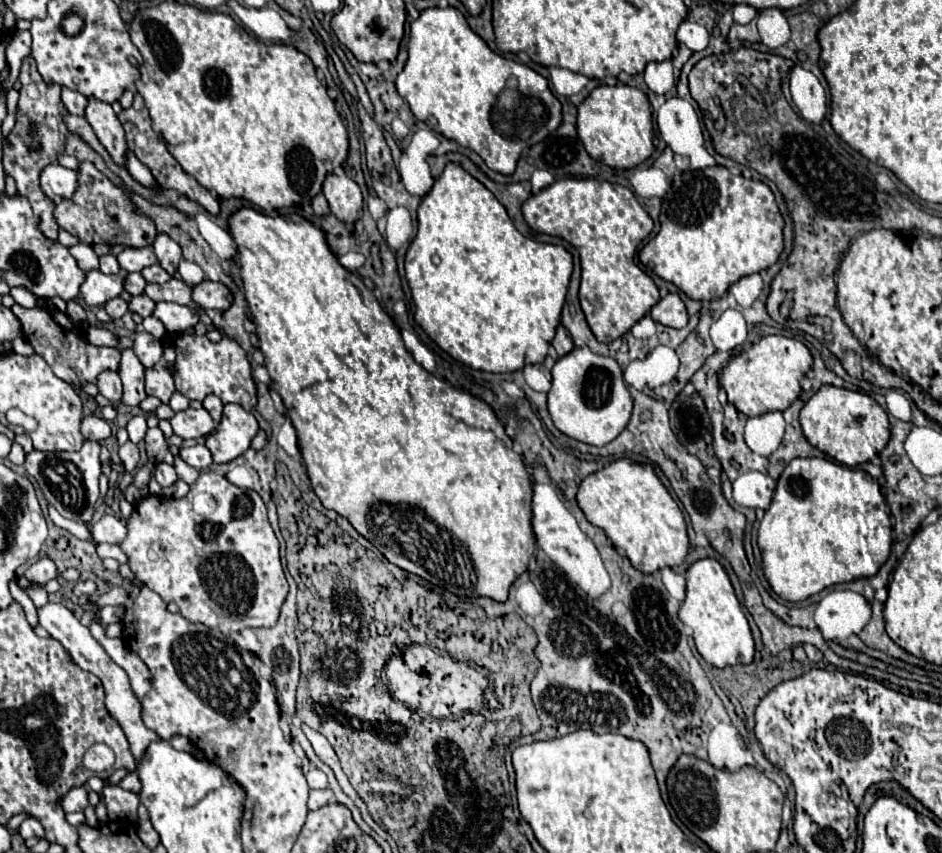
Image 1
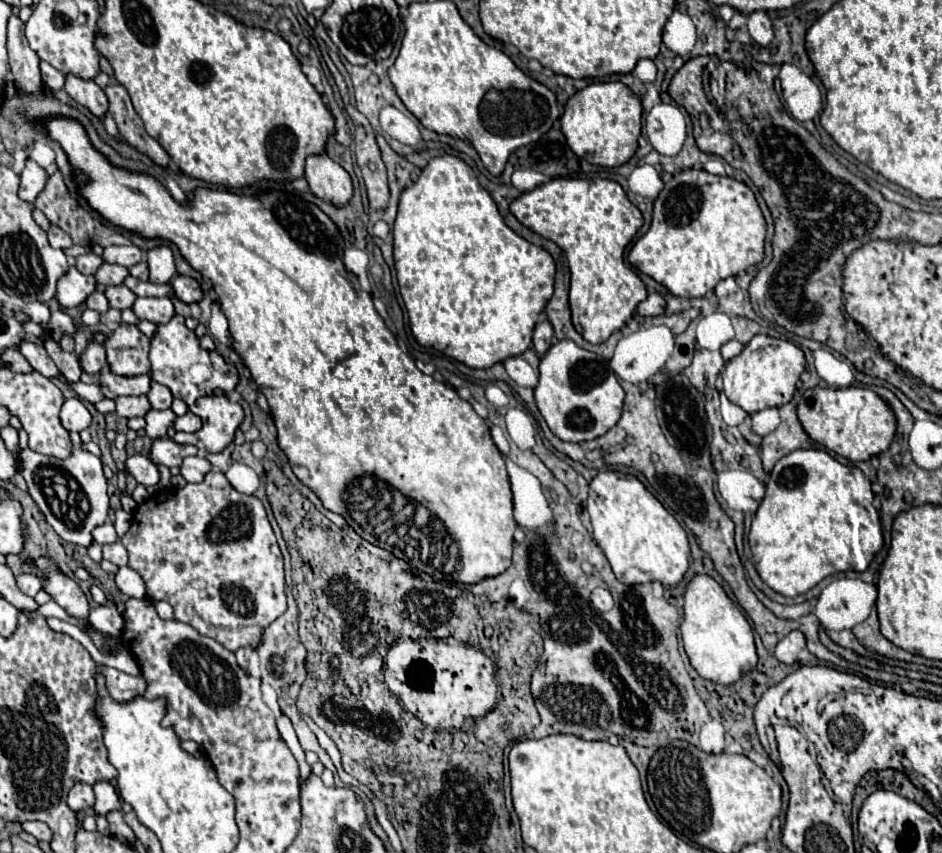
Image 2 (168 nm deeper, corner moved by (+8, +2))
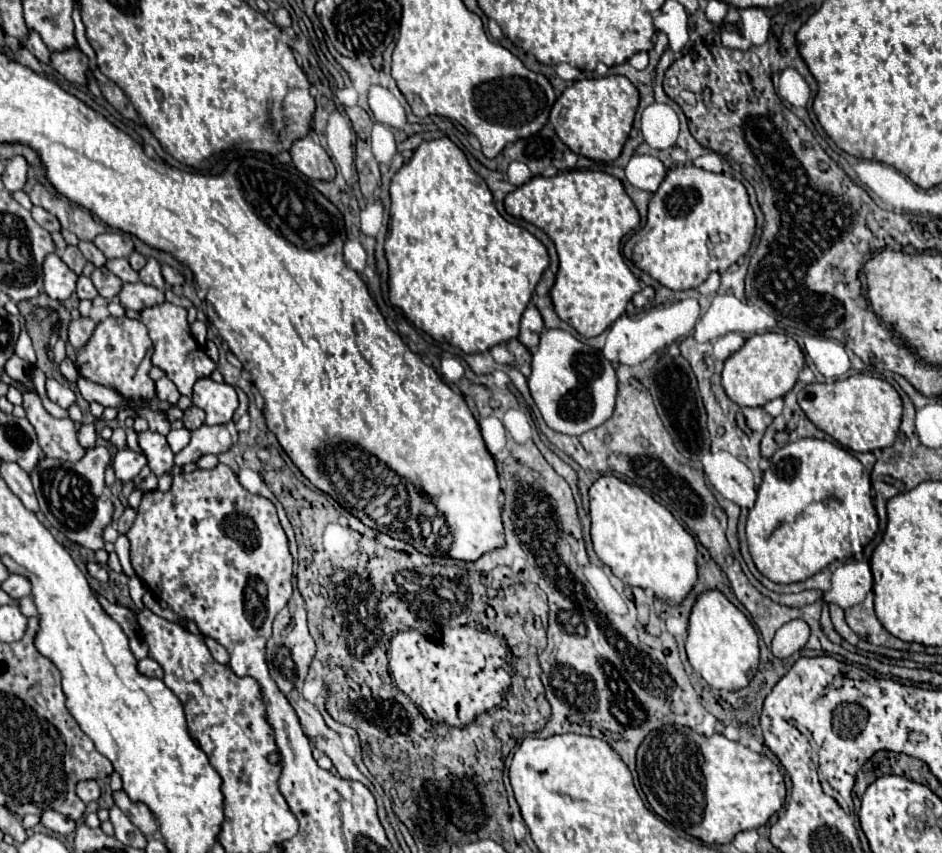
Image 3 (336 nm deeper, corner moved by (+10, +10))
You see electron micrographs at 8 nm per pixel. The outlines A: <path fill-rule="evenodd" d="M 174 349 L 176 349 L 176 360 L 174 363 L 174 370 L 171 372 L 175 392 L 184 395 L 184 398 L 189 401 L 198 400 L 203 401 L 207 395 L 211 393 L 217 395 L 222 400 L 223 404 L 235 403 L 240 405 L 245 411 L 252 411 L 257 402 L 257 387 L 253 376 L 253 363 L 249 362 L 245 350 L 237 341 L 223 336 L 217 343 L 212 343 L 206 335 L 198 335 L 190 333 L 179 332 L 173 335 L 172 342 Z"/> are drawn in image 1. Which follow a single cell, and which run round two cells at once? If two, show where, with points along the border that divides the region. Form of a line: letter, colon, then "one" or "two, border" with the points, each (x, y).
A: one

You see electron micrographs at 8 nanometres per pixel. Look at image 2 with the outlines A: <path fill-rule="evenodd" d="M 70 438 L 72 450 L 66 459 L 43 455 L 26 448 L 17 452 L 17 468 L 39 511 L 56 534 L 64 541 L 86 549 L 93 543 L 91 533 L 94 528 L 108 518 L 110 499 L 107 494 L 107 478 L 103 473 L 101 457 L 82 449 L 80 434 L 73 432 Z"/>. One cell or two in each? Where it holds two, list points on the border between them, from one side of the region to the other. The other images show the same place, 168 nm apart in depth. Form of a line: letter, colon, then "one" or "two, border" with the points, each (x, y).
A: one

